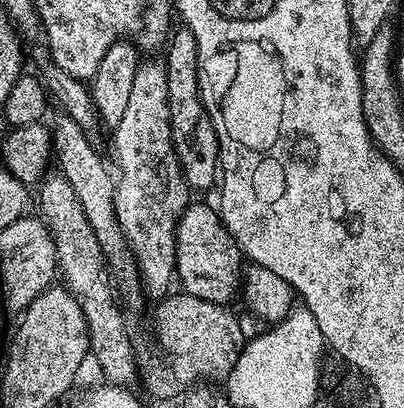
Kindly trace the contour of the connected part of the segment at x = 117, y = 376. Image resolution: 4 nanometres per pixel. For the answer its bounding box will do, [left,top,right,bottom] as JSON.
[37,173,140,387]

